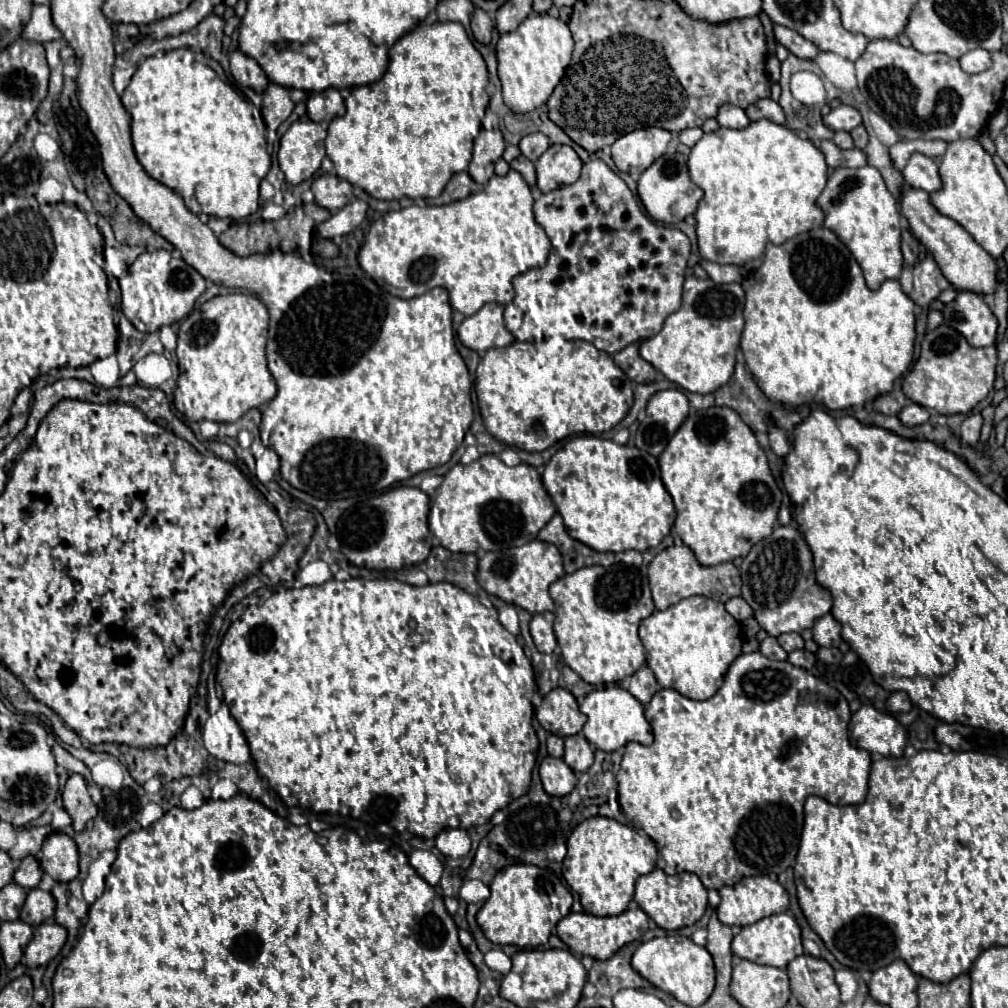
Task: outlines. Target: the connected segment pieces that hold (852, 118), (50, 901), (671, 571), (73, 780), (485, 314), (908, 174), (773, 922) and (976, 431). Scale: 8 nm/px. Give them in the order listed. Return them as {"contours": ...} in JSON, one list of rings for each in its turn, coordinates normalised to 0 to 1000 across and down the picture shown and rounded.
{"contours":[[[[833,104],[829,108],[825,108],[819,116],[817,122],[825,128],[825,130],[845,130],[847,126],[851,126],[855,122],[855,114],[851,108],[847,108],[845,104]]],[[[40,880],[30,882],[26,896],[22,900],[20,912],[32,920],[48,914],[50,910],[54,910],[56,904],[56,892],[52,890],[50,884],[42,884]]],[[[667,541],[659,545],[657,549],[653,549],[643,561],[643,574],[645,574],[649,600],[655,606],[687,590],[698,590],[714,598],[720,598],[722,594],[734,590],[734,568],[728,559],[714,559],[708,563],[698,563],[692,559],[690,551],[681,541]]],[[[69,769],[69,773],[63,779],[62,785],[62,793],[63,793],[63,801],[71,811],[71,820],[73,824],[81,824],[85,820],[85,816],[89,813],[95,811],[97,803],[85,783],[85,775],[81,769]]],[[[482,301],[474,311],[462,314],[454,324],[454,336],[468,348],[484,348],[488,344],[502,344],[510,332],[500,324],[500,305],[496,301]]],[[[905,152],[897,170],[897,180],[905,186],[917,188],[921,191],[933,188],[933,176],[931,176],[931,162],[925,156],[919,156],[915,152]]],[[[770,906],[770,908],[750,914],[746,918],[736,920],[736,924],[726,934],[726,943],[728,943],[728,947],[732,947],[736,951],[744,951],[748,955],[780,961],[780,957],[788,949],[798,945],[798,939],[796,939],[796,928],[794,928],[794,920],[792,920],[790,912],[782,906]]],[[[972,410],[960,412],[952,422],[954,441],[968,441],[972,438],[972,426],[974,426],[974,412]]]]}

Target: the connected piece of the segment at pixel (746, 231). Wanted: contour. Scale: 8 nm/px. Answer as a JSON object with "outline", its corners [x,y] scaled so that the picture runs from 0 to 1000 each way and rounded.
{"outline":[[[756,118],[746,120],[740,128],[714,126],[706,132],[698,132],[685,150],[683,170],[685,178],[698,188],[698,195],[690,207],[690,231],[694,253],[700,259],[738,263],[756,255],[762,241],[776,243],[780,237],[804,229],[817,219],[817,211],[810,199],[819,184],[821,164],[815,150],[810,148],[804,138],[792,136],[780,124]]]}

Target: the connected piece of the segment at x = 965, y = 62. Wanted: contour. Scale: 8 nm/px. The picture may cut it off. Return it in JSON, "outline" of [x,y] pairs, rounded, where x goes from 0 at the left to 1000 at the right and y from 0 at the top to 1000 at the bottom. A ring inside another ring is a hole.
{"outline":[[[964,49],[960,53],[956,53],[952,57],[952,64],[958,72],[972,72],[972,70],[978,70],[984,61],[982,61],[982,53],[978,49]]]}

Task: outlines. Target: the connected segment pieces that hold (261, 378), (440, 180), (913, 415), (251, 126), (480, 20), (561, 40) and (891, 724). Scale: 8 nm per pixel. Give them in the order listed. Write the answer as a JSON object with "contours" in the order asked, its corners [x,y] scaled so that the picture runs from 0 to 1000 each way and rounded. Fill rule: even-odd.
{"contours":[[[[242,291],[216,293],[204,299],[194,313],[187,313],[177,328],[177,388],[181,392],[183,412],[187,418],[216,418],[230,420],[246,406],[266,400],[274,392],[274,378],[264,364],[264,334],[266,334],[266,307],[252,295]]],[[[435,21],[435,23],[429,23],[429,25],[415,23],[409,31],[405,31],[401,37],[397,37],[389,45],[385,55],[387,55],[387,63],[385,63],[381,76],[373,82],[351,86],[347,90],[347,96],[343,98],[343,112],[339,116],[331,116],[327,120],[325,136],[323,136],[323,152],[329,158],[335,176],[347,180],[353,186],[359,186],[365,193],[369,193],[373,197],[387,199],[387,197],[397,197],[397,195],[435,195],[438,191],[438,188],[442,186],[442,182],[446,180],[446,176],[450,172],[462,170],[464,162],[468,158],[468,140],[476,130],[476,120],[478,120],[480,110],[482,110],[484,100],[486,100],[486,94],[482,90],[482,86],[484,86],[482,63],[480,63],[478,55],[474,53],[474,49],[470,47],[470,43],[466,41],[458,23],[450,23],[450,21]]],[[[905,400],[905,402],[901,402],[901,404],[897,404],[897,406],[893,408],[895,420],[897,420],[897,422],[903,422],[903,424],[905,424],[905,422],[919,420],[921,414],[923,414],[921,406],[915,404],[915,402],[911,402],[911,400]]],[[[171,49],[143,59],[121,92],[121,104],[131,118],[131,144],[143,170],[177,191],[190,211],[240,217],[256,207],[256,184],[269,166],[264,150],[264,124],[258,111],[237,94],[216,61],[204,53]]],[[[472,9],[468,15],[468,33],[470,33],[472,41],[478,45],[486,45],[488,29],[490,29],[490,23],[488,23],[488,19],[484,19],[484,13],[478,9]]],[[[544,13],[524,17],[514,25],[512,31],[498,33],[492,43],[492,55],[500,102],[510,112],[526,112],[540,104],[565,64],[567,49],[569,39],[563,25]]],[[[855,699],[843,713],[841,733],[845,739],[877,751],[893,751],[899,741],[899,723],[865,699]]]]}

